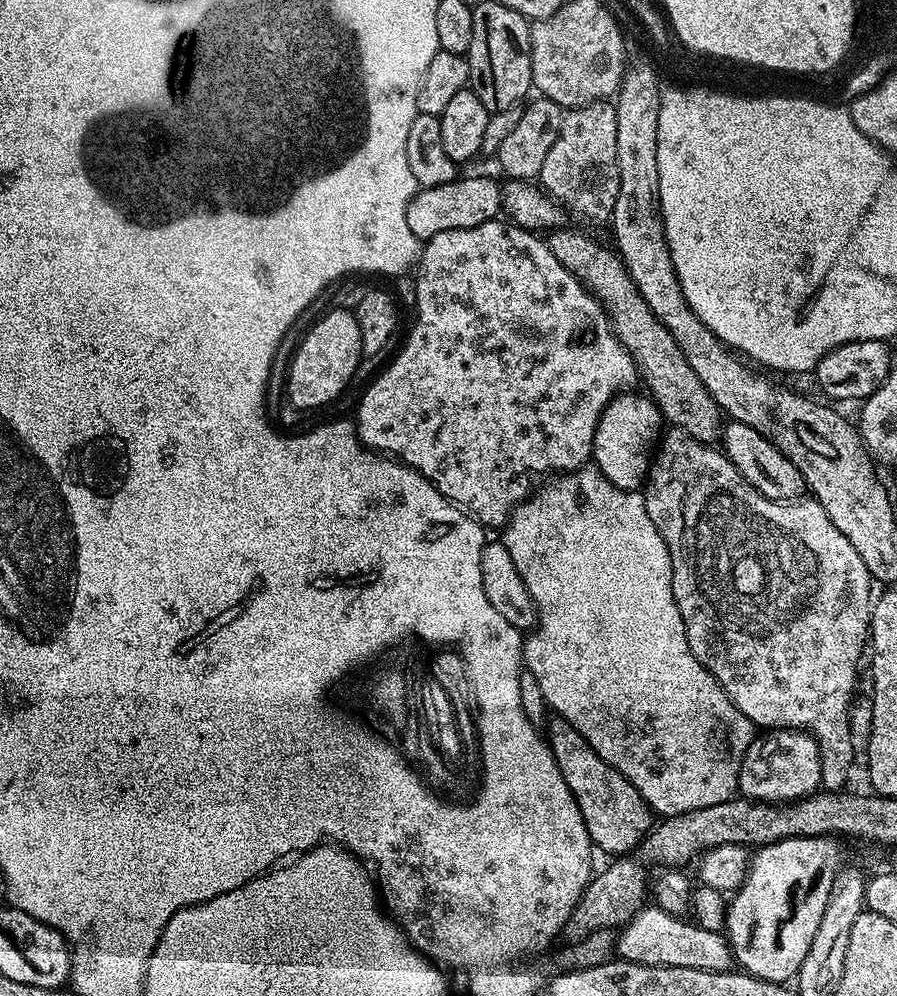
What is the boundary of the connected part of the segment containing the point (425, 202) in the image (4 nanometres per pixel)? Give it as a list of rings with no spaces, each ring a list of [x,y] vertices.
[[[488,176],[457,178],[450,184],[420,188],[408,207],[410,230],[422,242],[442,234],[442,230],[466,230],[470,226],[482,226],[482,222],[495,220],[501,215],[504,203],[504,189],[501,181]]]

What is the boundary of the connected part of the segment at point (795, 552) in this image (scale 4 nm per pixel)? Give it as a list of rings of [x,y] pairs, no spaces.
[[[669,427],[663,433],[658,451],[652,457],[652,467],[648,469],[648,478],[642,488],[646,502],[646,514],[650,514],[650,522],[658,526],[658,534],[668,547],[672,559],[672,589],[674,602],[678,602],[678,614],[684,619],[686,644],[694,654],[694,658],[716,681],[726,690],[730,702],[744,715],[753,726],[760,730],[773,728],[798,728],[811,732],[820,747],[822,758],[822,784],[829,792],[838,792],[845,787],[848,775],[852,772],[852,763],[856,760],[856,744],[852,741],[852,695],[856,692],[856,667],[860,664],[860,655],[865,655],[866,645],[870,640],[872,627],[872,606],[874,581],[866,570],[866,562],[862,562],[858,550],[850,546],[850,541],[834,522],[822,510],[822,506],[811,498],[798,500],[771,500],[766,498],[728,461],[719,447],[701,444],[690,434],[678,427]]]

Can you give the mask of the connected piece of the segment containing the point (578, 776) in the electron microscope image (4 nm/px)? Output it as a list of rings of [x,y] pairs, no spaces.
[[[556,714],[549,719],[546,725],[546,739],[548,748],[554,754],[554,762],[558,762],[558,770],[562,774],[566,786],[570,786],[570,794],[574,794],[574,798],[578,802],[578,810],[586,822],[593,845],[599,851],[601,849],[610,854],[609,856],[633,853],[654,826],[654,813],[642,796],[638,794],[637,788],[620,771],[614,770],[608,762],[601,758],[595,752],[592,742],[587,741],[564,715]]]

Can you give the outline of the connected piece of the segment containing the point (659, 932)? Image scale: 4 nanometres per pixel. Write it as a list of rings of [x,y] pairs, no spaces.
[[[645,906],[621,929],[614,952],[619,959],[629,960],[646,966],[667,968],[689,968],[707,972],[731,972],[734,968],[732,947],[724,932],[711,932],[695,922],[679,916],[672,916],[666,910]]]

